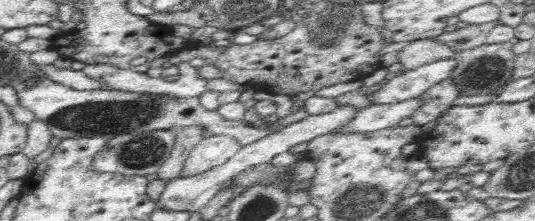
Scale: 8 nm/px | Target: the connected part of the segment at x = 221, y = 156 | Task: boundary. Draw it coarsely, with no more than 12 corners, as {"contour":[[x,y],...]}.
{"contour":[[225,135],[190,151],[181,178],[225,164],[241,147]]}

